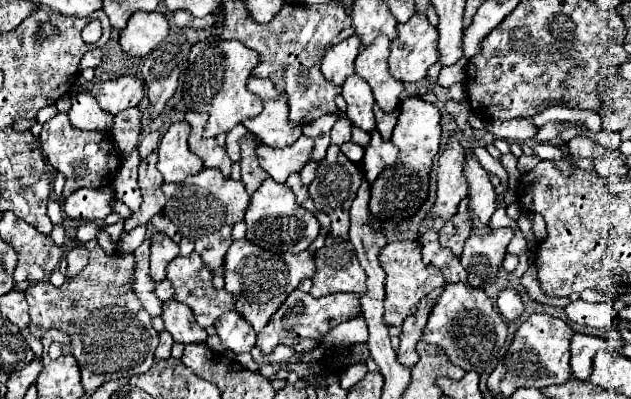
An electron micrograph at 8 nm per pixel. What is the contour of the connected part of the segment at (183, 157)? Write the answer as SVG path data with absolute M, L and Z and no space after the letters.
M175 122L159 142L157 168L163 174L165 182L181 182L185 176L203 170L201 158L197 158L187 148L189 128L189 122Z

